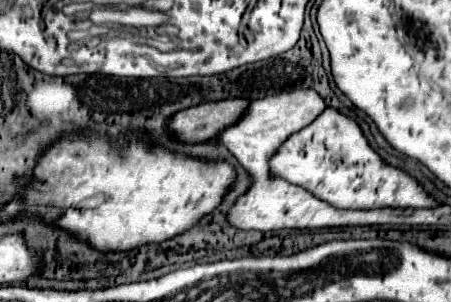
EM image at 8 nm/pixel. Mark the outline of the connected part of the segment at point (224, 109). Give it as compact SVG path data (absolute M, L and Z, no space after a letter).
M231 98L221 102L205 102L177 112L169 128L183 142L203 142L219 136L221 130L233 126L249 108L247 98Z

